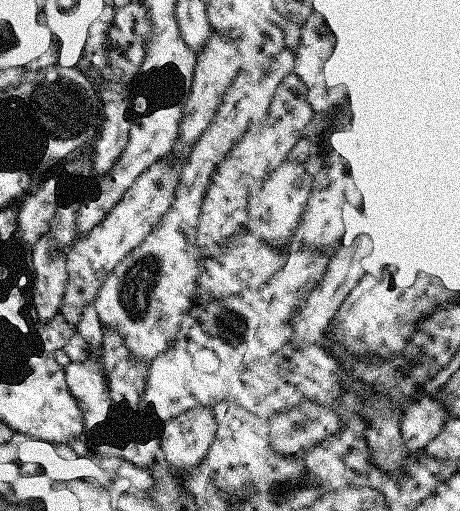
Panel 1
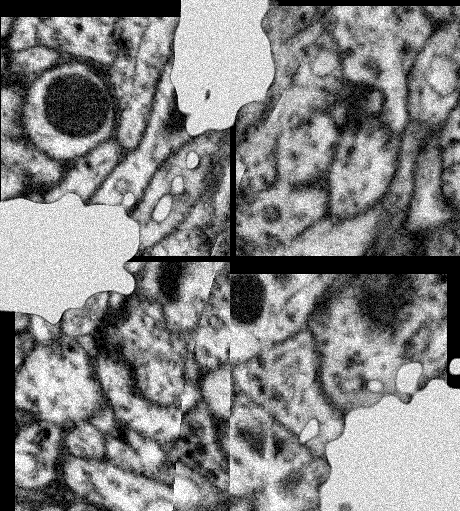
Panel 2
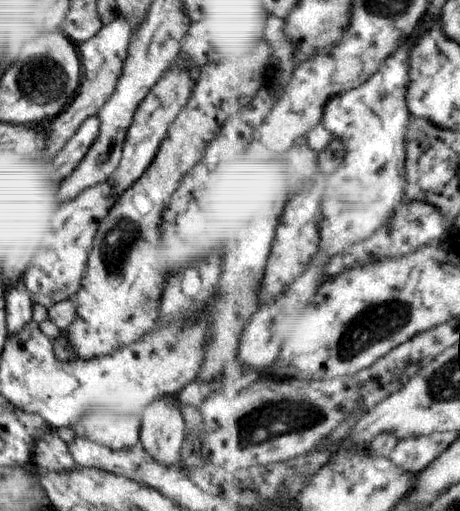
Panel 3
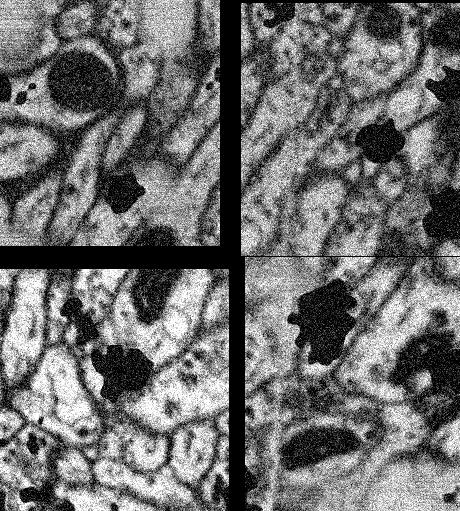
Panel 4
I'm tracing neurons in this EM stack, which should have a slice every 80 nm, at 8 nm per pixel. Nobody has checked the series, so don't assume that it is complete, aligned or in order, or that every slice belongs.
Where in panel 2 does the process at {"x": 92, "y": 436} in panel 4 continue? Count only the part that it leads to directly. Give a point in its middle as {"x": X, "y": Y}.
{"x": 56, "y": 384}

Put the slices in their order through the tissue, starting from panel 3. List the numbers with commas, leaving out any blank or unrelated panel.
3, 4, 1, 2

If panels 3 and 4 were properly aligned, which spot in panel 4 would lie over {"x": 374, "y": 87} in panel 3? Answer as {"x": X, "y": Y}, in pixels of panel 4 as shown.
{"x": 433, "y": 119}

